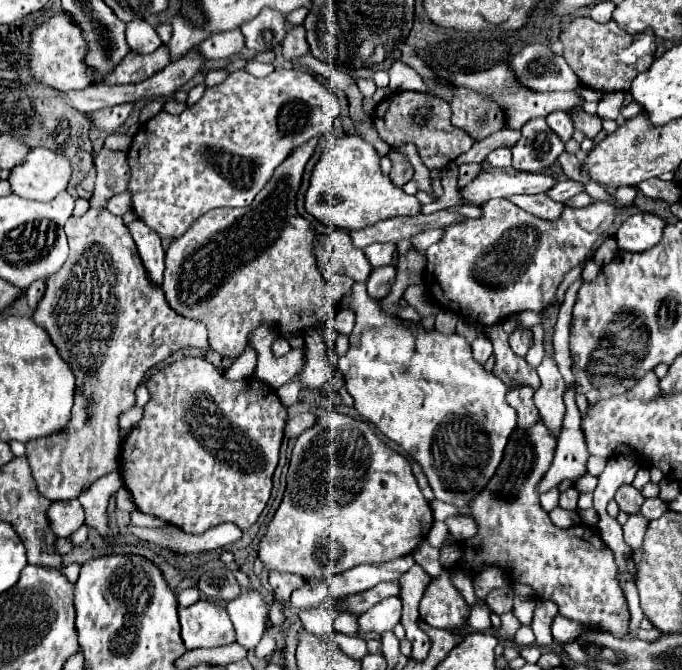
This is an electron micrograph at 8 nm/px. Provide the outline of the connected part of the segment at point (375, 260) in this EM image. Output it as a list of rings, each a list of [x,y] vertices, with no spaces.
[[[370,244],[364,248],[364,254],[370,258],[370,264],[378,268],[392,262],[392,250],[394,250],[394,244]]]

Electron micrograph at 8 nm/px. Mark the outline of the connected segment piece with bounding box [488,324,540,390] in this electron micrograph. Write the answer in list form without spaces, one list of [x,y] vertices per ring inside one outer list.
[[[494,324],[494,328],[490,326],[488,336],[494,344],[494,356],[496,356],[496,364],[494,364],[494,374],[508,386],[512,384],[530,384],[534,390],[540,388],[540,380],[536,370],[522,358],[516,356],[508,344],[508,334],[502,330],[500,324]]]

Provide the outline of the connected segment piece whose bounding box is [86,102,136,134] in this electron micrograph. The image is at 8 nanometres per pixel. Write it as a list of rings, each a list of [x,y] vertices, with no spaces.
[[[126,102],[126,104],[118,104],[118,106],[110,106],[110,108],[90,112],[90,114],[86,114],[86,118],[90,122],[94,122],[94,126],[98,130],[104,130],[110,134],[110,132],[118,130],[120,126],[124,126],[124,122],[130,116],[130,112],[134,110],[134,106],[136,106],[134,102]]]

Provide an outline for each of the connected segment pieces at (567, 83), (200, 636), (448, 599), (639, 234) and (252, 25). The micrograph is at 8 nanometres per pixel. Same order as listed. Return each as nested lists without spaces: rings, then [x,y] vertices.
[[[532,44],[526,46],[512,62],[514,74],[522,84],[528,84],[530,90],[550,92],[550,90],[574,90],[580,86],[574,70],[568,68],[568,62],[554,54],[548,46]]]
[[[200,600],[188,608],[182,608],[180,626],[182,640],[188,650],[216,648],[236,640],[236,632],[226,608],[210,600]]]
[[[444,568],[440,578],[430,580],[420,600],[420,618],[430,626],[450,632],[468,626],[470,616],[470,604],[452,584],[452,574],[452,568]]]
[[[638,212],[630,216],[616,232],[616,240],[620,250],[626,252],[642,252],[652,248],[662,238],[662,228],[666,222],[660,216],[650,212]]]
[[[264,8],[256,18],[240,26],[250,50],[274,50],[286,36],[286,18],[280,12]]]

